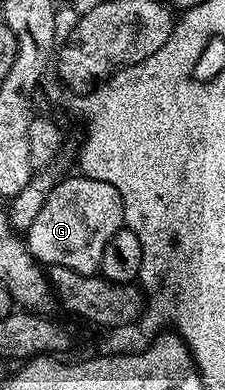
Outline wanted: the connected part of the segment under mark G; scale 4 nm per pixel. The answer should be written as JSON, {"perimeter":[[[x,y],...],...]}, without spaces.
{"perimeter":[[[85,176],[55,181],[44,208],[32,220],[32,228],[24,232],[26,247],[34,259],[47,267],[63,266],[72,272],[97,274],[102,269],[104,247],[124,226],[124,204],[120,192],[104,180]]]}

